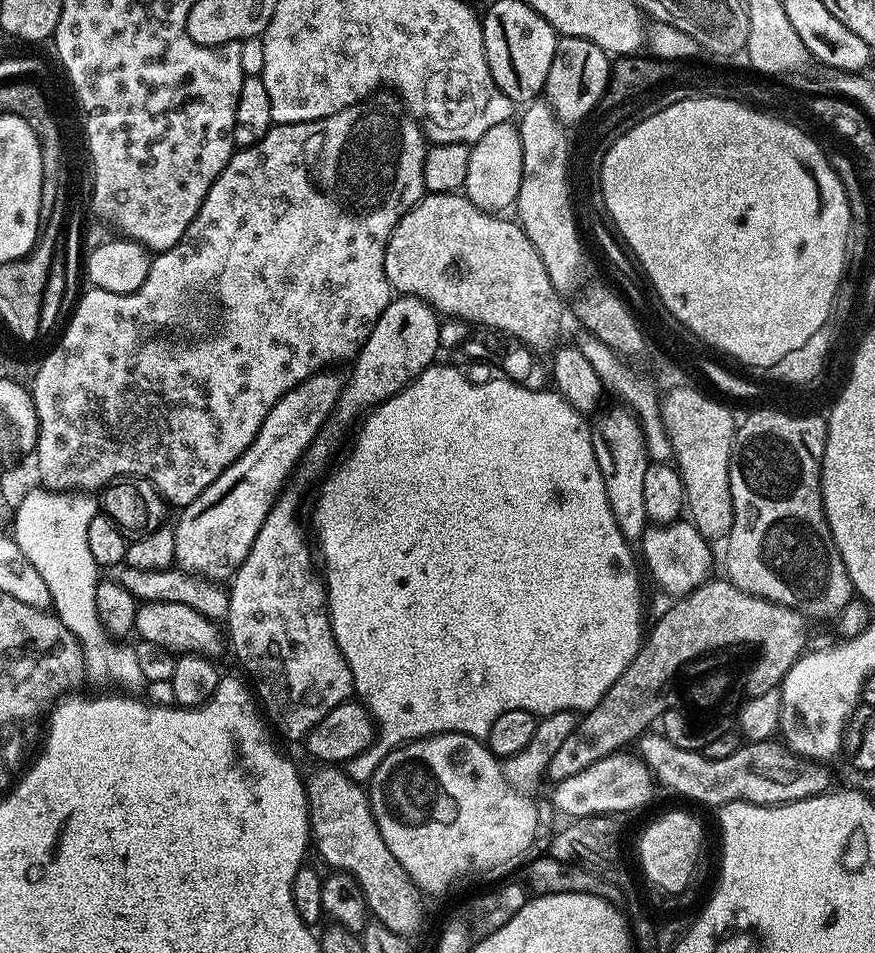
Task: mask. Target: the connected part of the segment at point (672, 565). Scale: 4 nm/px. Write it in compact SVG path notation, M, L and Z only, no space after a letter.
M681 518L671 524L652 526L644 533L642 541L644 560L656 579L656 584L672 598L688 595L713 575L713 545L687 519Z

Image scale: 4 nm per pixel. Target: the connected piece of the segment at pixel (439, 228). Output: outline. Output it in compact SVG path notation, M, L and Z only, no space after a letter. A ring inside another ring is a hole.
M434 192L425 195L388 236L384 259L386 278L399 295L416 296L441 317L457 316L468 324L481 324L484 328L505 332L533 350L551 349L560 336L561 293L554 290L538 250L534 250L519 223L503 218L503 215L479 209L464 194Z

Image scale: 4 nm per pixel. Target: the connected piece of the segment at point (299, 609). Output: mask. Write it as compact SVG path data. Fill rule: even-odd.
M291 490L285 491L280 499L276 501L275 506L270 510L270 514L266 514L266 522L262 522L262 530L258 530L258 538L254 538L254 546L250 546L250 554L246 554L242 566L236 571L235 576L232 577L230 587L227 589L227 643L228 640L232 643L232 652L236 655L237 662L244 667L245 674L243 673L243 675L250 681L251 687L254 689L255 699L262 705L263 715L270 721L271 727L275 729L277 733L280 731L286 739L297 740L297 742L303 741L305 733L311 731L312 727L315 726L320 719L326 718L335 707L351 701L354 696L350 666L346 662L346 658L342 654L342 650L338 646L338 642L332 633L332 618L328 615L328 606L326 603L326 585L323 579L318 575L317 565L316 568L312 565L312 552L314 556L313 545L312 548L308 545L308 532L304 529L303 522L300 521L300 500Z

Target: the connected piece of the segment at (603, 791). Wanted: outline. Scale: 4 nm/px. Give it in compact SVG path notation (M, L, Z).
M621 750L586 766L586 770L578 770L574 778L566 778L555 785L552 792L552 804L560 812L565 812L568 818L583 818L597 814L616 814L612 812L632 812L635 808L644 808L652 800L652 784L654 777L651 769L631 751Z

